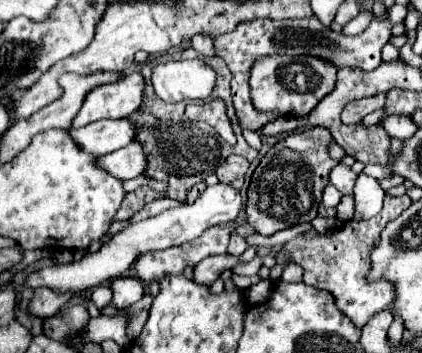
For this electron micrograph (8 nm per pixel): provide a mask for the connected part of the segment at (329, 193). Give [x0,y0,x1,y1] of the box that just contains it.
[322,184,342,208]

